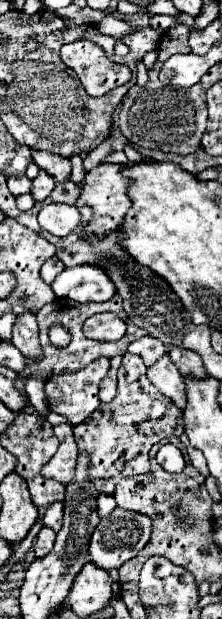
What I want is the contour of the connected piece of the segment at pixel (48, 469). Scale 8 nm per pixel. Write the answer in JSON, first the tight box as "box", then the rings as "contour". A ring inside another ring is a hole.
{"box":[41,424,77,484],"contour":[[[57,424],[53,426],[55,436],[59,438],[61,446],[55,452],[55,456],[41,466],[41,476],[49,480],[57,480],[61,484],[69,484],[75,476],[75,466],[77,466],[77,448],[73,440],[73,426],[71,424]]]}

